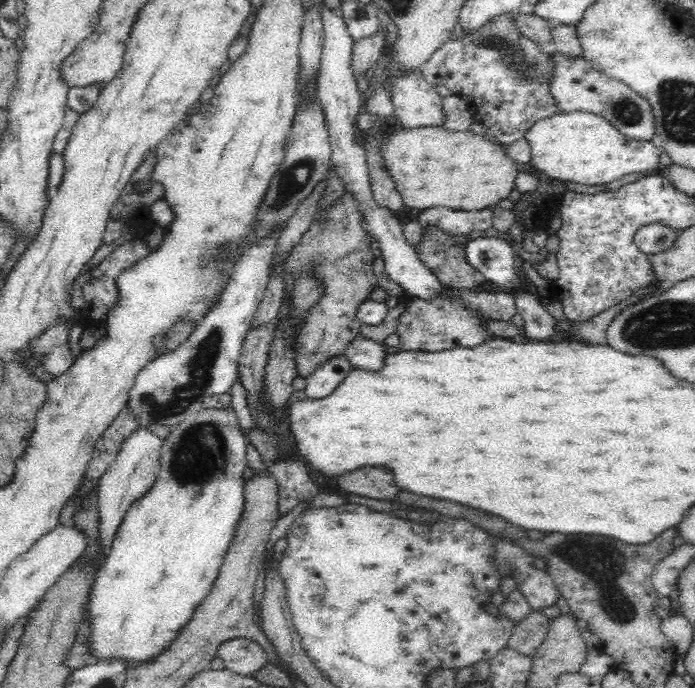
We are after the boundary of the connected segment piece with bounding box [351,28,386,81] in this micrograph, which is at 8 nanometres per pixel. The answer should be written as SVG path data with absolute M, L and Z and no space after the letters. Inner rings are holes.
M383 28L373 38L363 39L354 42L352 46L352 75L357 81L359 76L365 76L368 70L376 69L378 58L383 55L386 34Z

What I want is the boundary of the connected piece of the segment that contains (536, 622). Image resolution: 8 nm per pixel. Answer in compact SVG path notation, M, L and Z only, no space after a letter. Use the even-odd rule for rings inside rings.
M541 611L530 612L524 620L514 627L510 638L507 640L505 648L516 650L516 652L532 658L541 644L542 640L546 638L549 620Z

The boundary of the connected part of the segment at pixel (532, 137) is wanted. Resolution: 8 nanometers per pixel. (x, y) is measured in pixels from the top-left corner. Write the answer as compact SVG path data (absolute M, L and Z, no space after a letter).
M588 112L556 113L536 121L525 139L530 147L532 166L550 180L565 183L606 185L636 172L652 174L661 166L658 164L660 153L651 142L632 140L603 117Z

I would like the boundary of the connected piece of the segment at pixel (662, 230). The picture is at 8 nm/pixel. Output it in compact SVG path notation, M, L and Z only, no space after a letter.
M648 224L637 230L633 240L636 246L648 257L668 250L676 240L678 230L661 224Z

